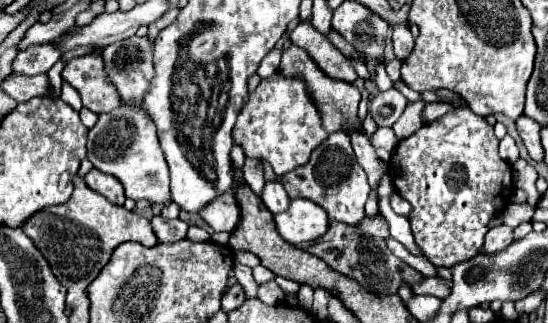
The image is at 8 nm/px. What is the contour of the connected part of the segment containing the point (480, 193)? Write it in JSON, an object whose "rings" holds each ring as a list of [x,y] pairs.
{"rings":[[[458,106],[398,142],[390,160],[396,192],[412,204],[408,214],[414,242],[434,266],[456,266],[480,254],[488,224],[514,190],[512,166],[498,156],[494,126],[470,108]]]}

